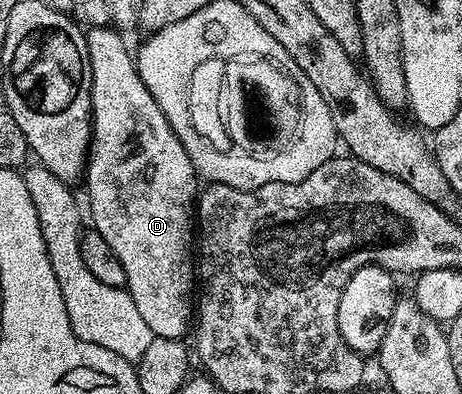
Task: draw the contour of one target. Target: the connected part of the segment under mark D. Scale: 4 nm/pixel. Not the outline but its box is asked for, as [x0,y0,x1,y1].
[84,26,200,340]

